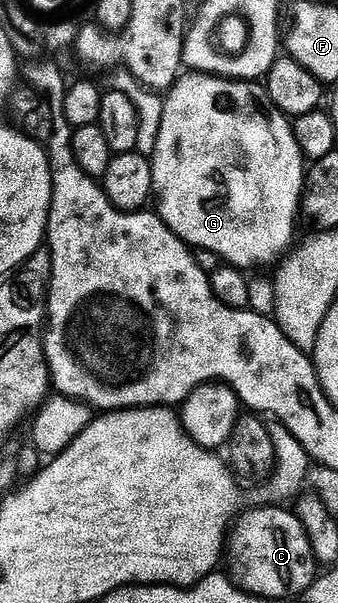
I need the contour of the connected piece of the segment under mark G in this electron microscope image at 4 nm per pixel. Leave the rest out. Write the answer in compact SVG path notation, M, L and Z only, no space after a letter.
M189 72L182 75L172 88L168 89L164 97L165 109L162 112L162 122L158 128L158 141L155 142L155 150L151 157L153 166L153 194L155 197L156 215L160 216L164 224L174 232L186 244L194 249L206 248L213 251L226 265L242 270L250 270L256 264L269 264L276 256L278 258L286 255L289 243L293 240L293 222L299 218L299 207L301 204L301 189L305 186L305 173L307 161L301 155L301 147L293 137L292 123L285 122L281 132L273 132L269 120L257 108L233 108L228 100L228 92L223 89L224 81L220 77L203 72Z

